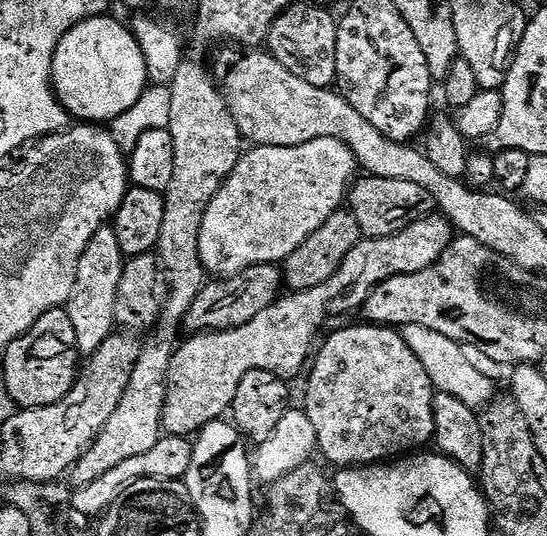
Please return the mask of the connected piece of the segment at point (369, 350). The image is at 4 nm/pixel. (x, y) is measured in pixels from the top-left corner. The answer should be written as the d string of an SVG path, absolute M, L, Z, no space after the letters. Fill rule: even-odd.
M362 323L363 325L351 325L348 329L339 329L323 346L318 346L313 357L313 364L310 366L311 378L307 381L307 405L305 412L309 415L309 423L313 423L313 431L317 431L317 449L324 462L332 461L335 467L358 467L361 465L373 465L376 463L387 463L392 459L402 458L412 451L419 451L423 445L432 440L435 436L433 427L433 399L437 392L434 383L429 379L429 371L421 367L421 359L413 355L409 343L405 343L402 332L398 328L386 325L374 325L372 323Z

